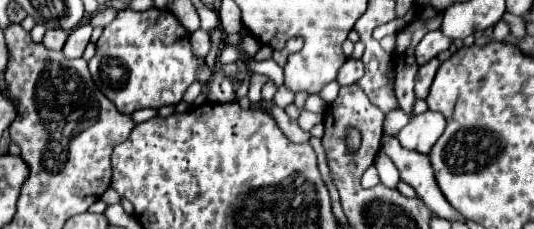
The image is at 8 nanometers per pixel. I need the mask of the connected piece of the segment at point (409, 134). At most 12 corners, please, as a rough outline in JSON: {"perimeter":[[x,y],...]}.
{"perimeter":[[439,112],[411,116],[397,134],[403,148],[429,154],[445,118]]}

